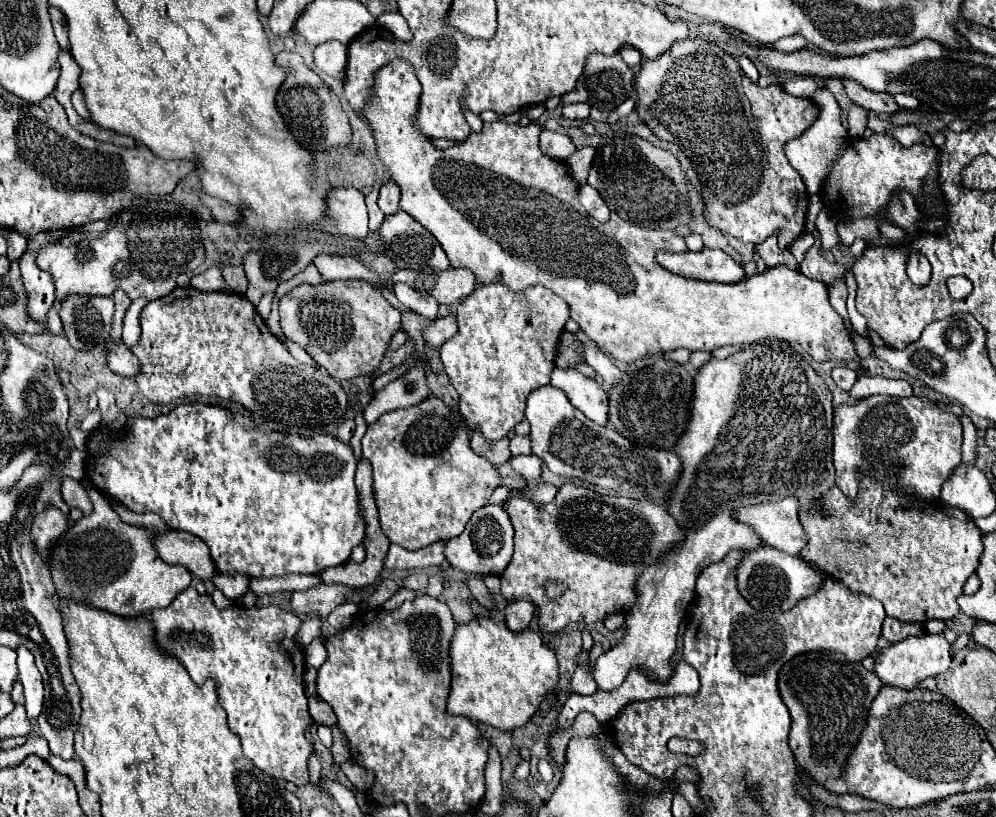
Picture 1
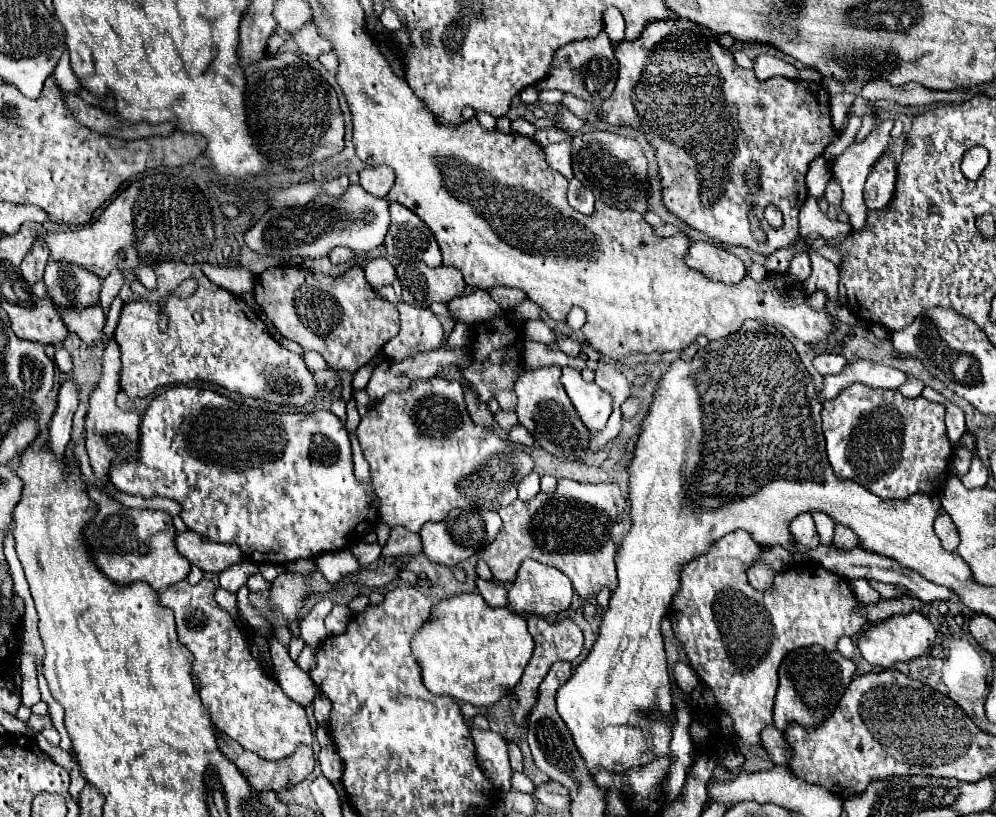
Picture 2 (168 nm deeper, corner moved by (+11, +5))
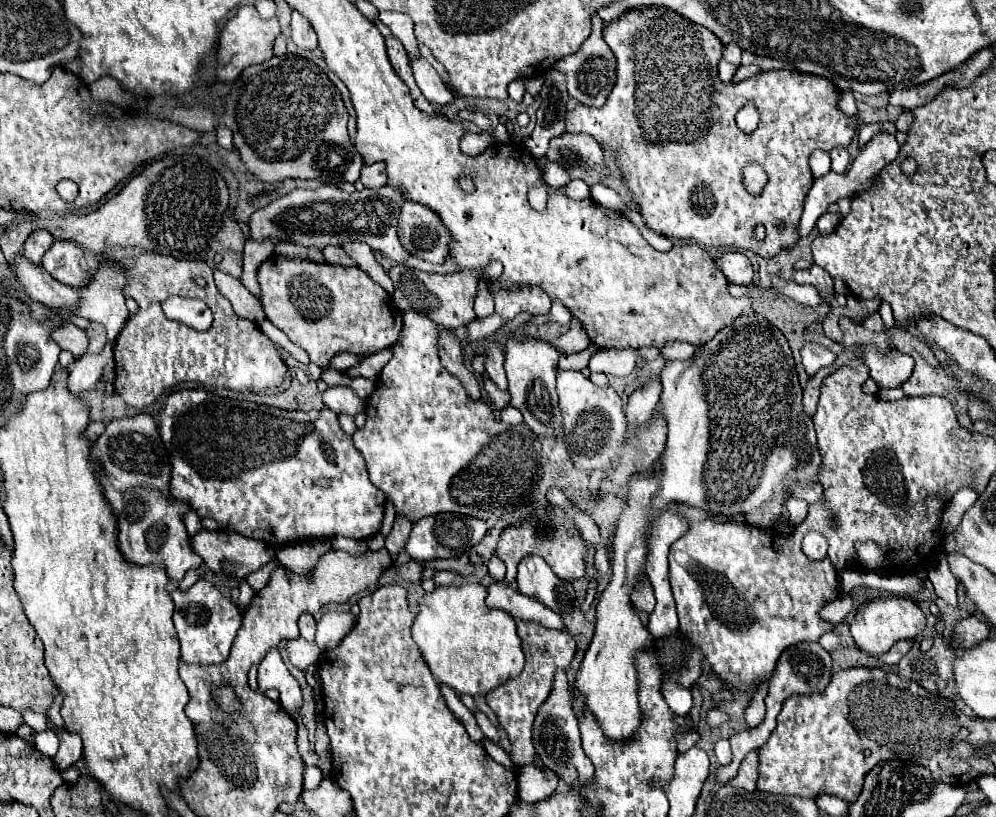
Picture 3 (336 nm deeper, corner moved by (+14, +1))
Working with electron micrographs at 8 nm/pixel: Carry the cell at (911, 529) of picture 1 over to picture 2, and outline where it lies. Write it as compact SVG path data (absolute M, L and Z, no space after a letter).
M871 580L873 588L881 594L881 598L893 598L893 596L903 596L907 590L903 586L893 586L893 584L881 584L881 582L875 582Z

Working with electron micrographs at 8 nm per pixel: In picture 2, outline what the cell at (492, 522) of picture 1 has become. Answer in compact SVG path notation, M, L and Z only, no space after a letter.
M453 510L441 522L423 524L419 536L423 544L423 554L431 562L455 566L461 560L467 560L469 556L485 550L495 540L499 530L501 530L501 518L493 510Z

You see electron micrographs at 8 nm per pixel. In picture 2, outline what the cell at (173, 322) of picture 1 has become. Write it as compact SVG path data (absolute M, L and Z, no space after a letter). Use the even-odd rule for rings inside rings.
M167 262L155 264L153 270L157 274L157 288L149 290L139 280L131 282L131 290L147 300L125 304L115 328L115 340L121 348L123 362L121 388L129 398L145 398L167 384L189 384L193 380L203 380L273 404L305 406L307 402L317 400L317 384L303 358L275 342L265 322L241 296L217 288L207 280L199 266ZM189 276L199 280L199 288L185 300L175 296L167 300L165 314L169 318L169 330L161 332L157 326L157 300L169 296L169 292ZM195 312L201 314L201 324L195 322Z

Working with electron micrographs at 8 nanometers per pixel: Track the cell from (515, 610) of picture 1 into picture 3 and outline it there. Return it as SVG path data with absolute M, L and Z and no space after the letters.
M526 556L518 564L516 584L520 594L536 598L554 612L564 612L570 606L572 598L576 598L572 582L560 580L538 556Z

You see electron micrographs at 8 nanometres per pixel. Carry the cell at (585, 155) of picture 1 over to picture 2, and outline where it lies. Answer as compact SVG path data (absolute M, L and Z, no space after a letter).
M557 142L557 144L551 144L545 150L545 160L547 164L561 172L567 180L573 178L573 170L571 170L571 144L569 142Z

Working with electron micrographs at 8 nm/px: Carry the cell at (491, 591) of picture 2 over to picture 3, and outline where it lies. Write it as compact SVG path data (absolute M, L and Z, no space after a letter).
M494 582L488 586L486 596L488 608L500 608L516 620L530 620L530 622L542 622L546 628L564 628L560 614L550 612L544 604L538 604L538 600L530 600L522 596L520 592L512 590L506 582Z

